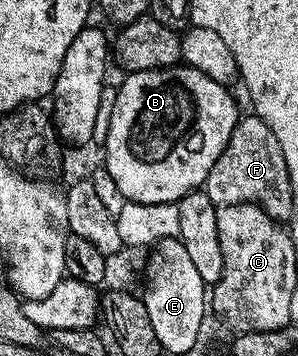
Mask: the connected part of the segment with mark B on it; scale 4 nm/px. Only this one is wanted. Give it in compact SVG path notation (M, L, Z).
M179 64L165 70L135 70L127 73L118 88L116 104L104 141L106 160L104 166L111 173L116 186L128 202L148 204L178 203L185 194L205 187L216 160L228 144L240 117L231 91L220 85L212 76L204 76L196 68Z

